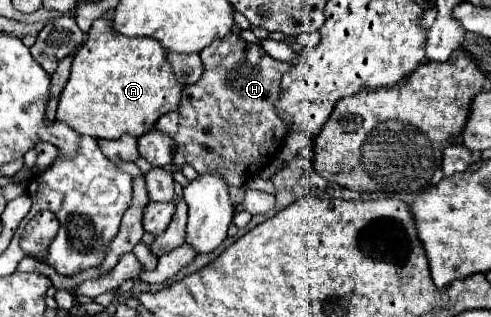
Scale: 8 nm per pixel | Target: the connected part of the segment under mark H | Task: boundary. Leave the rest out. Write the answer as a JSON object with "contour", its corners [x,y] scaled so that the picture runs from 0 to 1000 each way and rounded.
{"contour":[[[466,104],[458,123],[438,129],[434,142],[418,148],[409,161],[413,192],[413,237],[401,256],[401,268],[385,268],[369,287],[369,319],[360,350],[332,363],[316,407],[344,426],[360,451],[360,495],[352,514],[369,533],[377,514],[393,521],[401,546],[409,539],[434,539],[442,514],[450,514],[450,552],[458,552],[458,571],[466,584],[491,590],[507,558],[523,552],[540,521],[548,521],[564,476],[572,470],[572,445],[580,438],[585,394],[564,369],[560,356],[560,319],[568,312],[568,256],[589,224],[589,199],[560,205],[564,186],[544,174],[544,218],[536,205],[540,161],[532,148],[515,148],[511,136],[495,129],[487,110]]]}

